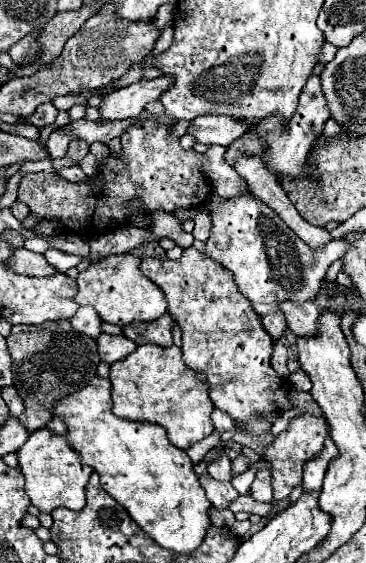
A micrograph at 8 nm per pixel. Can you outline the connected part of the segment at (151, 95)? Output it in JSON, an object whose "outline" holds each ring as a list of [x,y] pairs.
{"outline":[[[158,76],[154,80],[138,80],[126,88],[114,90],[104,96],[104,104],[100,106],[102,120],[124,120],[136,118],[144,112],[146,104],[158,100],[164,90],[174,84],[174,76]]]}

